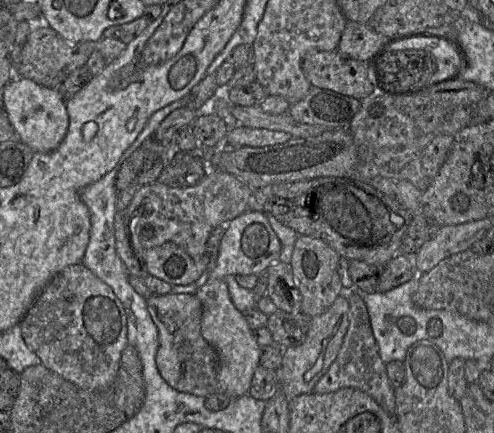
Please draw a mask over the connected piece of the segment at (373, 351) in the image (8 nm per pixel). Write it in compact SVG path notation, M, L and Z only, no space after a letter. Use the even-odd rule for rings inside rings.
M358 291L351 292L349 296L349 326L339 353L328 371L316 383L312 392L326 394L347 387L367 393L388 414L396 416L395 389L387 376L386 364L379 355L379 347L373 335L362 293Z

